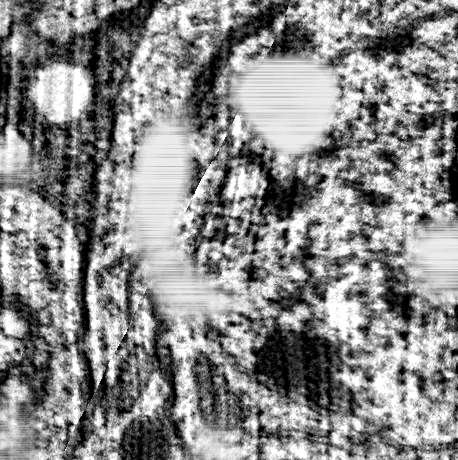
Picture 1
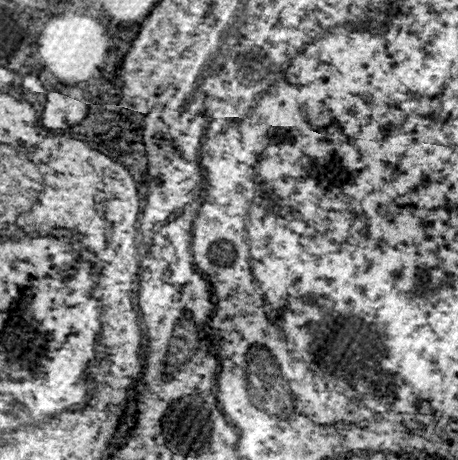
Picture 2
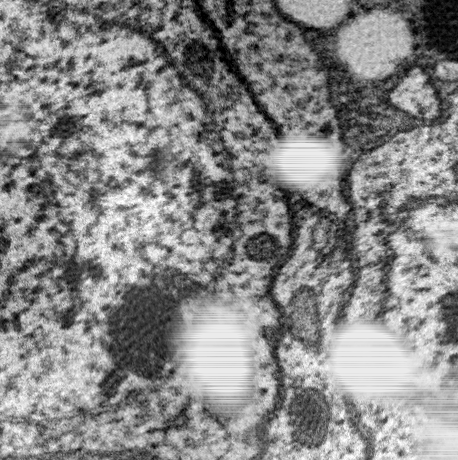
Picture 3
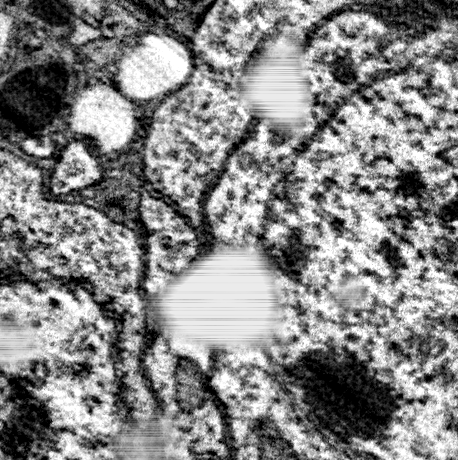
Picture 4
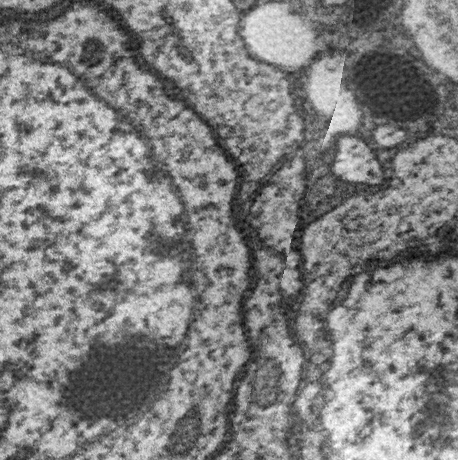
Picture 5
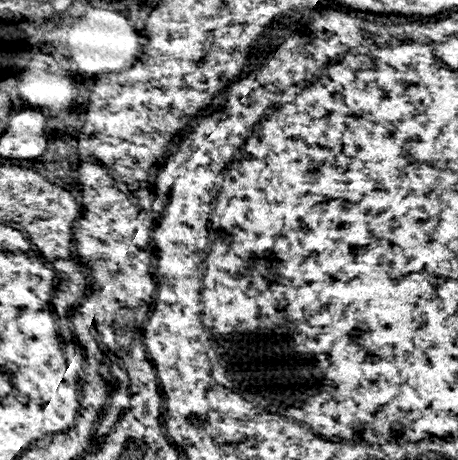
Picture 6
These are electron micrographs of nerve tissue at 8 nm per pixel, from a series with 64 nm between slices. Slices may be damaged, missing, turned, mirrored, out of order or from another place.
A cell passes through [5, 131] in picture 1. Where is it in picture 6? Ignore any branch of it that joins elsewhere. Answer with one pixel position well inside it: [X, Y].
[26, 139]

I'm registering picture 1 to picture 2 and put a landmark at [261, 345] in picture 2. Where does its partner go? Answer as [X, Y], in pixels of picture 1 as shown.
[210, 363]

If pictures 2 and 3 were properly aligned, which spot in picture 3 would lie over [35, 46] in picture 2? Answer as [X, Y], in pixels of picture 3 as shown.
[417, 40]

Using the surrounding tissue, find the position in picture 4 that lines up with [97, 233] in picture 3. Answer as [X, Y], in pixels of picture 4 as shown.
[394, 301]

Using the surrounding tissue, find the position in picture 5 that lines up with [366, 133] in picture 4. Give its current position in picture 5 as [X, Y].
[73, 118]

